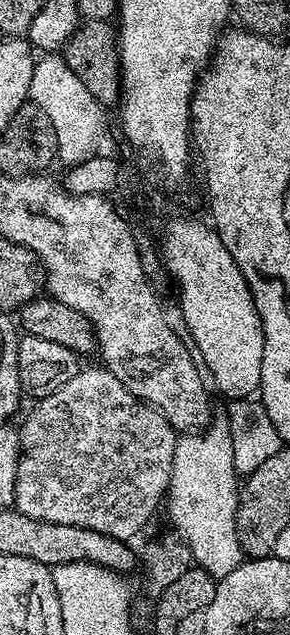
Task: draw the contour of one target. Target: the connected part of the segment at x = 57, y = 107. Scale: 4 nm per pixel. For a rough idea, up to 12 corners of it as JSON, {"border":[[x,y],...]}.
{"border":[[62,56],[34,62],[28,100],[58,160],[116,156],[104,106]]}

